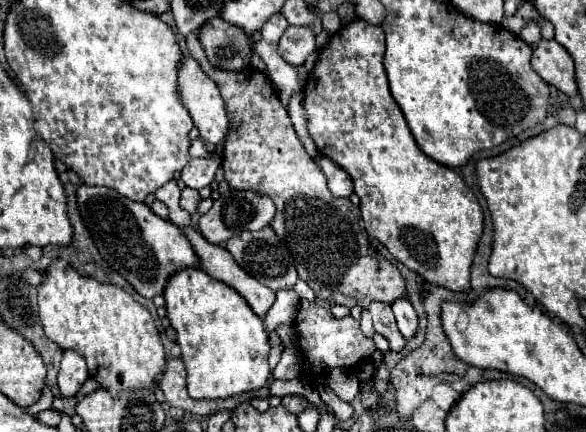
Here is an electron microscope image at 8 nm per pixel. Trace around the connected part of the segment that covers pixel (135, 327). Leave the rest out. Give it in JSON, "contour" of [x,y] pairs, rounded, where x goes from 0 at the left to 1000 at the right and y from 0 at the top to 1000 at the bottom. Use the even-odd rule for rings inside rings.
{"contour":[[[96,595],[65,660],[65,711],[78,780],[106,808],[133,813],[147,831],[154,868],[191,914],[208,900],[263,896],[280,859],[280,803],[259,729],[208,664],[137,637],[119,609]]]}

